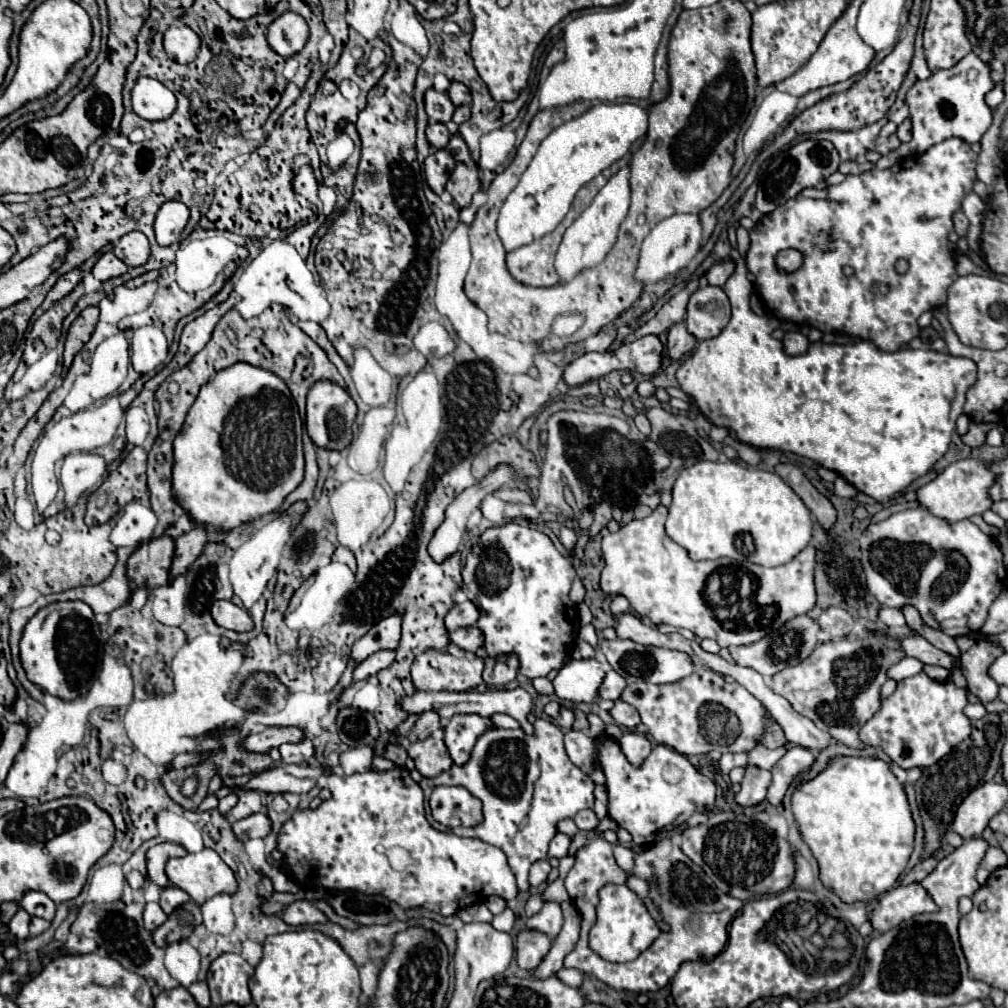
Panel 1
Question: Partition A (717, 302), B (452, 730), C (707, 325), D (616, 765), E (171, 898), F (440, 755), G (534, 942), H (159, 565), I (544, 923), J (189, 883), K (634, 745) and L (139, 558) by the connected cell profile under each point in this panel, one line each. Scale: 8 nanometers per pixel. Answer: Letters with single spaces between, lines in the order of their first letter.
A C
B
D
E
F
G
H L
I
J
K

